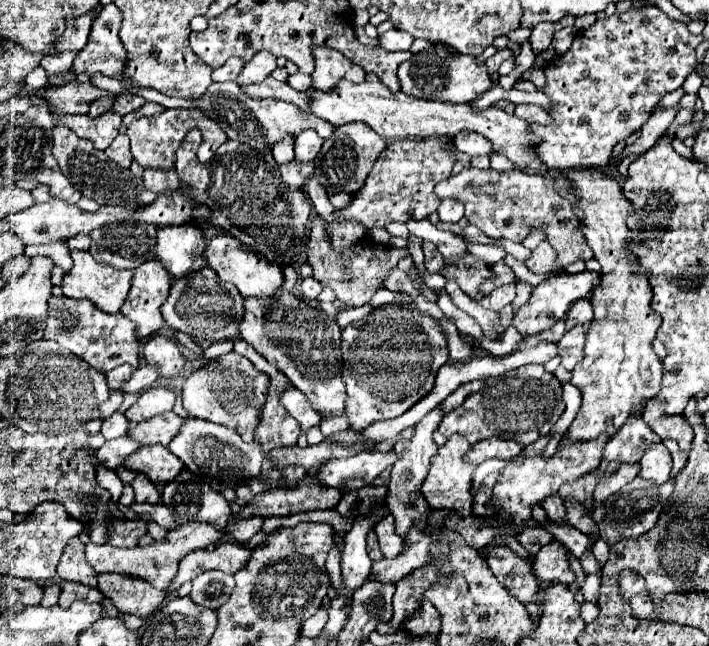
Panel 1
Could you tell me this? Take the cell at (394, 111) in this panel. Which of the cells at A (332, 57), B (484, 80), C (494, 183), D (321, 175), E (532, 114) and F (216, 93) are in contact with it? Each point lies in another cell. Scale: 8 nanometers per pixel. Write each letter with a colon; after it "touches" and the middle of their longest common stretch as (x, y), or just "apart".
A: touches (336, 84)
B: touches (432, 99)
C: touches (542, 173)
D: touches (367, 125)
E: touches (521, 118)
F: touches (323, 119)

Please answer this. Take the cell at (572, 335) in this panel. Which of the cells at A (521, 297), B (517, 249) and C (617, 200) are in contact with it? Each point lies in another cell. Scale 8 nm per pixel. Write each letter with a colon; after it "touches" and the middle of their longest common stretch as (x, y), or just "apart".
A: apart
B: apart
C: touches (583, 353)

